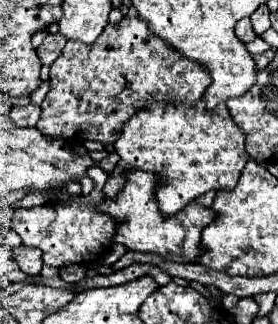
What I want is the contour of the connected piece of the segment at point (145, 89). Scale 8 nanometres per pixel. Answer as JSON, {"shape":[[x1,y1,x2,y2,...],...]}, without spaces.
{"shape":[[124,17,118,23,108,23,94,45,82,45,78,41,66,43,62,55,50,65,50,91,42,101,42,115,36,128,48,137,62,138,72,144,76,138,79,142,92,140,108,145,120,137,124,123,148,101,174,99,194,103,202,99,210,81,212,77,208,69,204,69,196,61,190,61,166,41,150,33,148,23,144,19]]}

